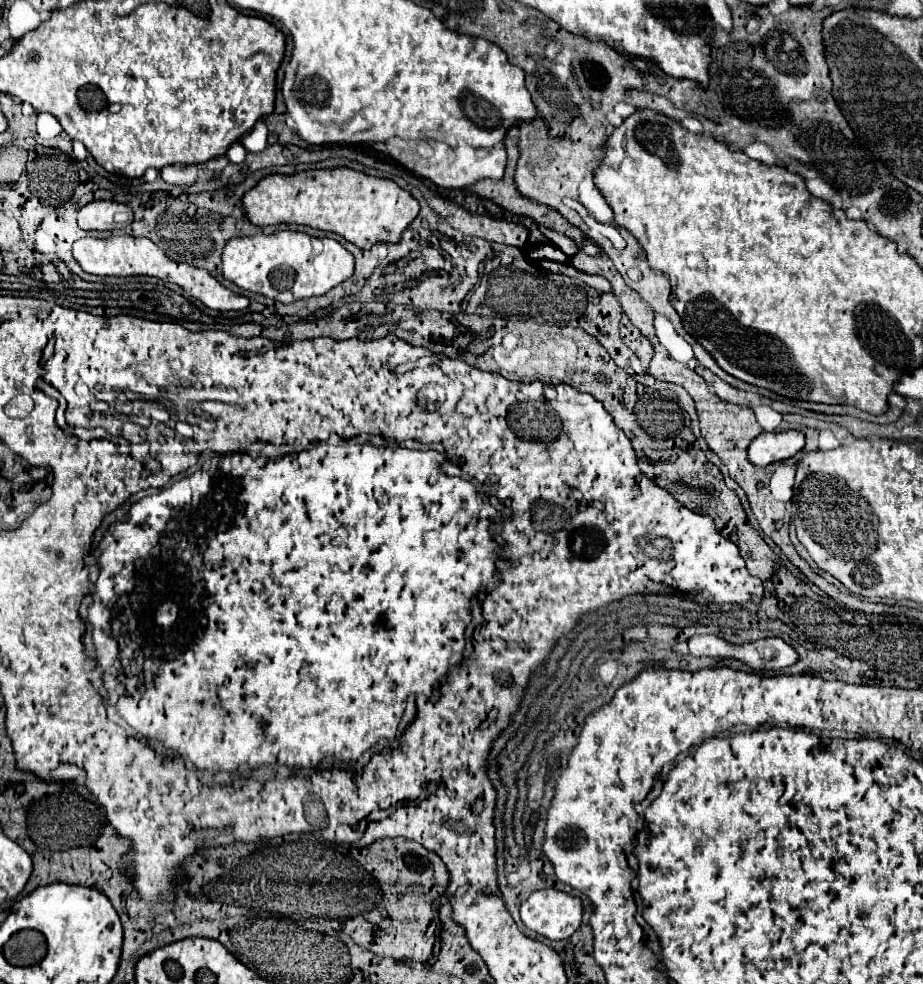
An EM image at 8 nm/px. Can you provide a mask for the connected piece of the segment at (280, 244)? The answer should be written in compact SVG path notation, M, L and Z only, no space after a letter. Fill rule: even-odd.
M303 231L235 237L223 249L223 275L241 289L261 293L281 303L323 295L353 275L353 255L335 239L311 237Z

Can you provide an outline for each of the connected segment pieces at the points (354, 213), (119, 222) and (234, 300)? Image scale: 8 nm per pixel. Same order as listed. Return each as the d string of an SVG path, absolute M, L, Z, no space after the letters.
M349 167L307 169L293 175L267 175L241 199L243 211L253 225L297 223L331 231L371 249L375 243L397 243L407 225L417 217L419 203L391 179L379 179Z
M91 201L79 209L79 227L85 231L123 229L133 221L133 211L117 201Z
M85 237L77 243L73 243L73 257L79 261L85 273L93 275L115 275L115 277L125 277L125 275L153 275L163 281L177 283L179 287L185 289L187 295L199 299L203 305L215 311L241 311L249 305L249 299L243 295L237 295L229 289L225 289L207 269L193 267L189 263L179 263L169 259L153 241L143 239L143 237L109 237L109 239L93 239Z

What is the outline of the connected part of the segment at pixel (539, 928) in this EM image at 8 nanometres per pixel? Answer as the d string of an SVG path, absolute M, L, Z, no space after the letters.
M539 889L521 905L521 919L547 939L569 939L581 927L583 903L559 889Z

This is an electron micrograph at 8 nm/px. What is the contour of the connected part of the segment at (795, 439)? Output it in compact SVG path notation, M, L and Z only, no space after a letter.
M771 431L755 437L747 449L749 461L757 467L767 467L769 463L793 457L805 445L805 435L801 431Z

